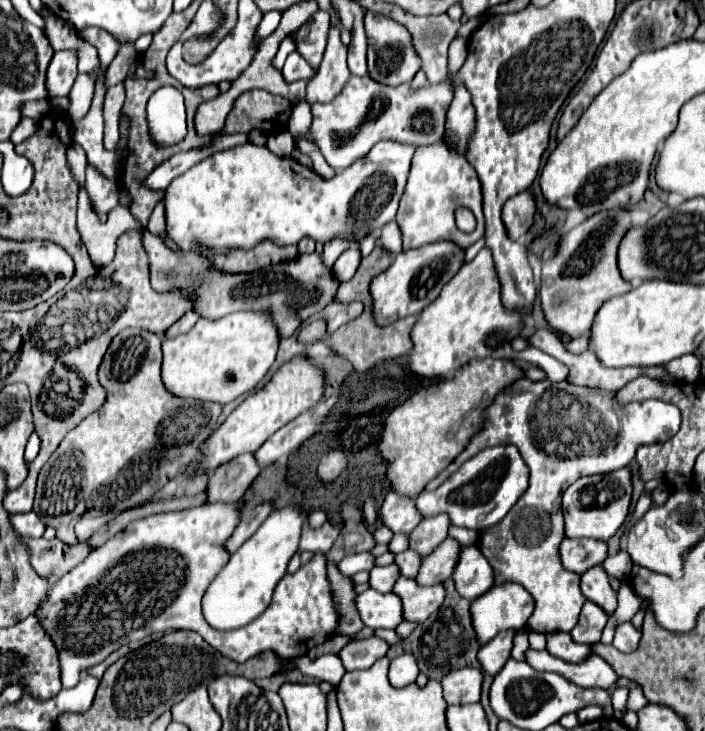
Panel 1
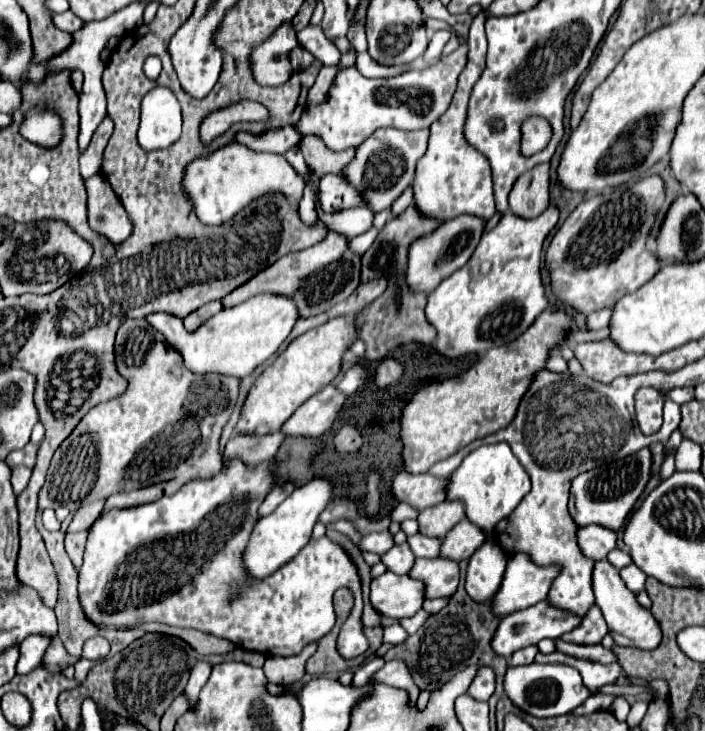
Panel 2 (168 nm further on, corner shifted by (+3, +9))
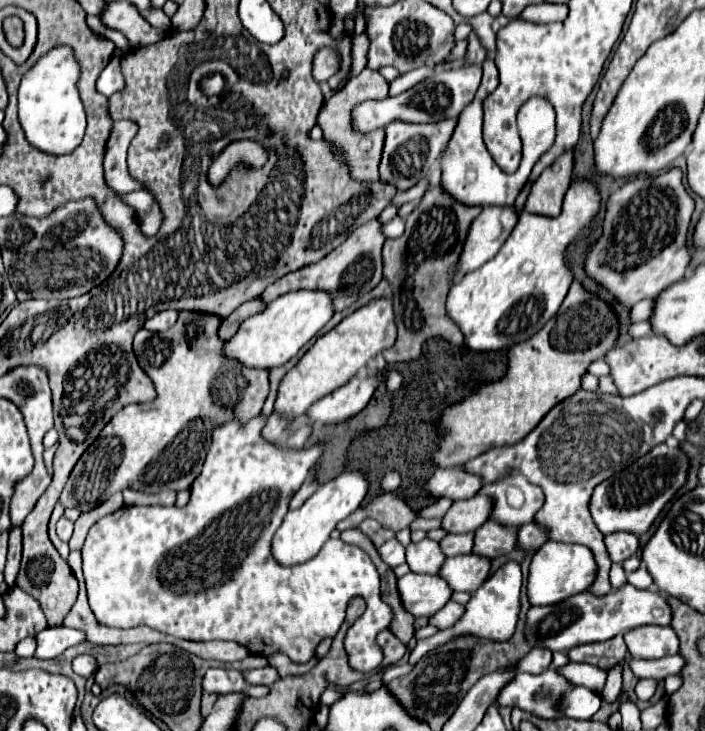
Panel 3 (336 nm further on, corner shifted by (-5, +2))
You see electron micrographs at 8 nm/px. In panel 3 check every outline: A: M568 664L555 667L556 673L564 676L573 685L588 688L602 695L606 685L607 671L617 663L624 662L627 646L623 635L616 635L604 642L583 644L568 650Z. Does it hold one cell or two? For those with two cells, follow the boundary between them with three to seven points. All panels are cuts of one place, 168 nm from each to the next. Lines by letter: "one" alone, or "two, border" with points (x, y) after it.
A: two, border (569, 661), (591, 663), (602, 667), (606, 671)

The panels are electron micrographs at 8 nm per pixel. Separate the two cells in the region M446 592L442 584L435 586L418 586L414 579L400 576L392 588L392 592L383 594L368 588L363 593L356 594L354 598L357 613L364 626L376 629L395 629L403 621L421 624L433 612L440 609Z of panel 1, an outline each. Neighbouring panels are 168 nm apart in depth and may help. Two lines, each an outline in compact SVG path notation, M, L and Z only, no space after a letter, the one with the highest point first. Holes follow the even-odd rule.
M403 576L395 582L392 593L401 600L404 621L416 625L427 620L433 612L440 609L446 595L442 584L418 586L414 579Z
M368 588L354 598L357 613L364 626L376 629L395 629L404 621L399 596L389 592L383 594Z

